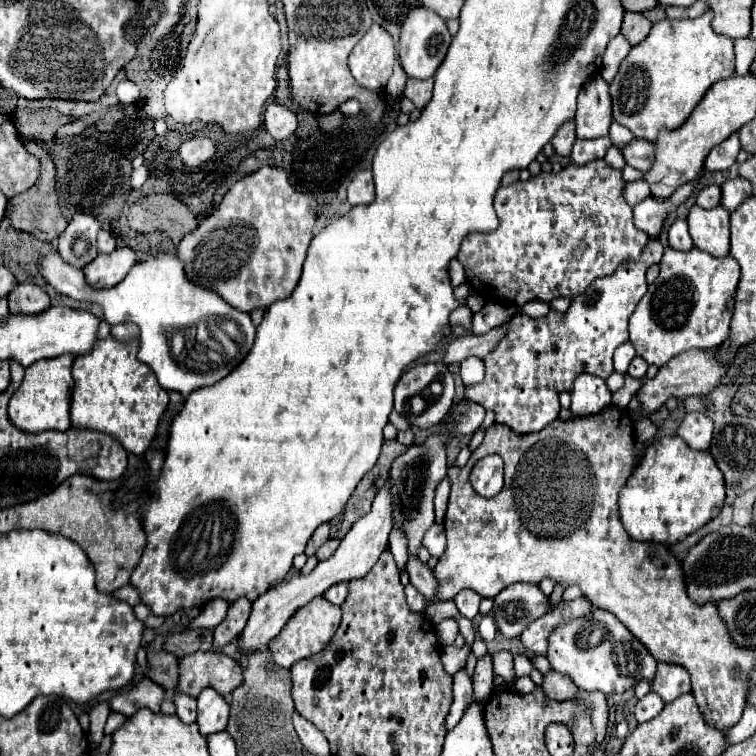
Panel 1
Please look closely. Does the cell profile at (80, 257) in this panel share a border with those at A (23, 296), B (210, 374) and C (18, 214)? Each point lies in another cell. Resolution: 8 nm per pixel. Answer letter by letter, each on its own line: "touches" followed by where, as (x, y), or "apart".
A: apart
B: touches (67, 262)
C: touches (64, 229)

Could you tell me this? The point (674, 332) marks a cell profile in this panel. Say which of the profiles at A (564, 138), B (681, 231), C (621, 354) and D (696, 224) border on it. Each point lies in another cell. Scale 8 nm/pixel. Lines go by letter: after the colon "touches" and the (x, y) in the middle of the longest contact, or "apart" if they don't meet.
A: apart
B: touches (680, 249)
C: touches (633, 347)
D: touches (710, 253)

